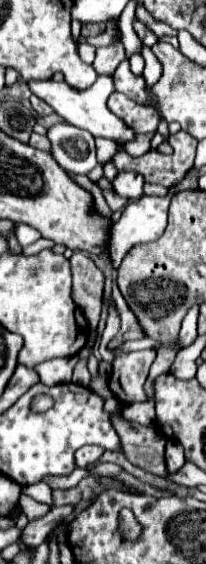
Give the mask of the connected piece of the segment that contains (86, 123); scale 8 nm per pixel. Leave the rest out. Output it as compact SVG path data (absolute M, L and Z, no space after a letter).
M97 77L97 81L89 89L83 89L83 91L71 89L65 81L63 83L33 81L33 83L29 83L29 87L37 97L47 101L59 117L63 117L67 123L71 123L75 127L89 131L93 137L105 137L105 139L113 139L117 143L129 143L129 141L135 141L135 137L137 137L137 133L125 121L121 121L117 115L113 115L107 107L107 97L115 91L113 77Z

